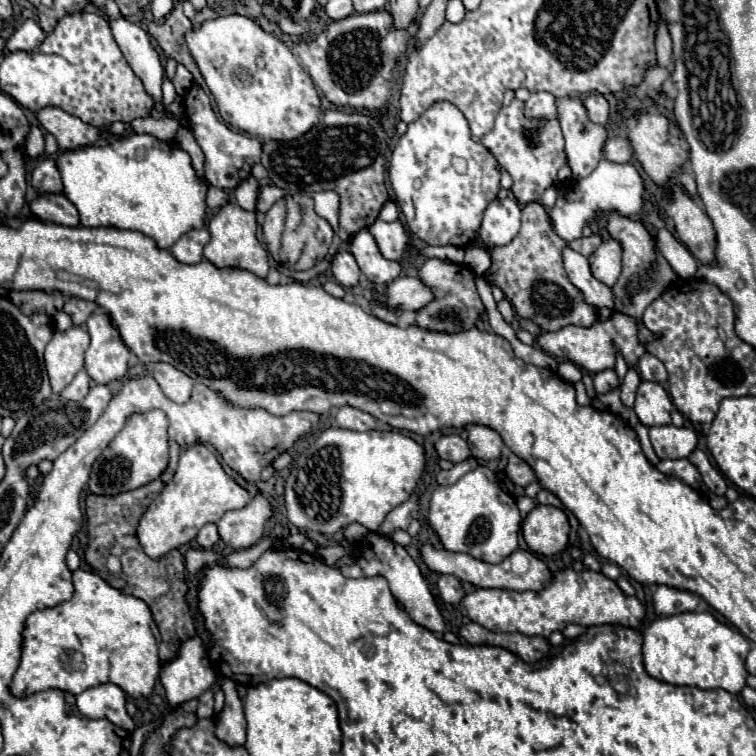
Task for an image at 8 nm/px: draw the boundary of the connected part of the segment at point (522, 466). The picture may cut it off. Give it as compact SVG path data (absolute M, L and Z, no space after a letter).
M509 454L509 462L505 466L505 478L509 478L517 486L527 486L529 482L535 482L533 470L515 454Z

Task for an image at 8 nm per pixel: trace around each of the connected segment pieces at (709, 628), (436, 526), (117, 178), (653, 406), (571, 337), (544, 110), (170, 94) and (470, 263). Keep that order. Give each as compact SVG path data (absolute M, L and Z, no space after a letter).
M683 612L655 620L643 634L643 664L651 678L675 686L697 686L703 690L723 688L741 692L749 676L745 658L749 640L733 626L719 622L709 612Z
M479 466L459 478L453 486L435 488L429 504L429 524L447 550L469 553L477 560L499 564L517 548L521 518L513 496L497 486L495 474L489 468Z
M131 134L123 138L113 138L103 144L91 144L77 150L67 150L57 156L57 168L63 178L63 194L75 204L79 210L81 226L87 228L123 228L137 230L157 242L157 248L169 250L183 232L203 228L205 226L205 198L209 184L201 178L193 164L191 156L181 150L177 144L163 142L151 134Z
M643 380L637 390L635 398L635 412L645 426L661 426L671 422L671 398L665 392L665 388L659 382L647 382Z
M613 312L611 318L607 318L605 322L603 320L595 322L591 328L565 326L559 332L541 334L539 344L551 356L555 356L559 360L569 360L569 362L585 368L591 374L607 370L607 368L615 368L617 352L621 352L621 356L625 358L625 362L629 366L635 366L637 360L645 354L645 344L639 340L639 326L637 326L635 318L631 318L623 312Z
M533 92L531 98L525 102L525 116L535 120L557 120L557 108L555 108L555 96L549 92Z
M163 80L163 98L161 98L161 104L165 106L165 108L169 108L171 104L173 104L173 100L175 100L175 88L173 88L173 84L171 84L171 80Z
M465 248L465 266L481 276L491 266L489 252L485 248Z

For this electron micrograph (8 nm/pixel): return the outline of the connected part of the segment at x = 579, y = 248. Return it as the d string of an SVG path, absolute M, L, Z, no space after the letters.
M593 234L593 236L589 236L589 238L583 236L583 238L577 238L577 240L569 242L569 248L575 250L575 252L579 252L579 254L583 254L583 256L589 256L599 244L601 244L601 236Z

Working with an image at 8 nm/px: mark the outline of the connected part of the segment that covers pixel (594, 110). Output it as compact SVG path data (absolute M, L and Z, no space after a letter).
M589 94L583 100L587 108L587 116L595 124L605 124L609 120L609 102L601 94Z

